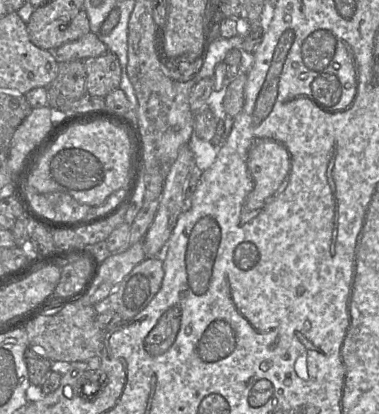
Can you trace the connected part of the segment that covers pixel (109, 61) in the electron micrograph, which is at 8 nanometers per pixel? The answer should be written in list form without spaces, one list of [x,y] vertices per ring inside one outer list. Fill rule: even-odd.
[[[107,52],[104,55],[88,58],[84,61],[86,71],[86,94],[105,98],[119,89],[121,81],[121,65],[115,54]]]

